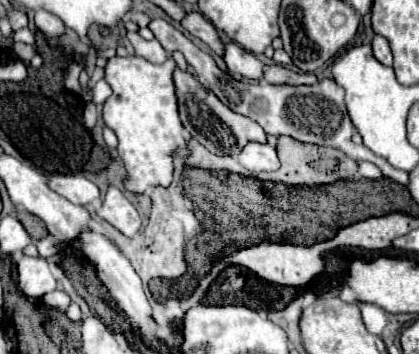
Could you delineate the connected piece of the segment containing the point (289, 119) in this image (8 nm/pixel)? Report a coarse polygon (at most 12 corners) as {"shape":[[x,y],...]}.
{"shape":[[169,22],[149,28],[179,50],[233,112],[267,134],[351,154],[345,90],[239,82]]}

